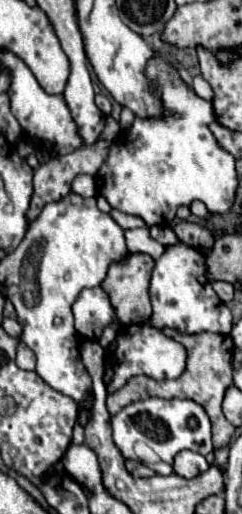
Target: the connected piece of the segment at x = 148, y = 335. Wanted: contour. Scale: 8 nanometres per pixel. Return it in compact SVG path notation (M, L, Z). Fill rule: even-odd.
M127 325L117 333L117 349L107 357L105 363L107 391L113 393L113 389L119 389L135 375L147 375L153 379L177 379L185 369L185 355L185 347L159 329L149 325Z

